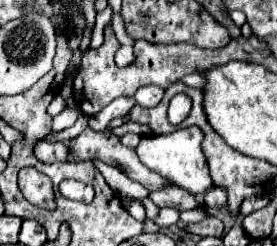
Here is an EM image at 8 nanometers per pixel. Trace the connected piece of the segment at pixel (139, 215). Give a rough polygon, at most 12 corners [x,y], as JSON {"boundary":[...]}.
{"boundary":[[122,197],[122,201],[130,201],[126,209],[134,219],[144,221],[144,207],[140,199]]}

